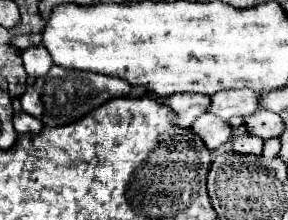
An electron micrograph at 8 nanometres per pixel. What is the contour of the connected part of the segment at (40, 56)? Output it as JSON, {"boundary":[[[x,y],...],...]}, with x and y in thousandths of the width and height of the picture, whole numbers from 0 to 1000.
{"boundary":[[[146,205],[132,214],[97,214],[69,241],[76,277],[83,277],[83,314],[104,350],[146,350],[160,341],[160,323],[188,295],[174,286],[174,250],[160,250],[160,223]]]}

